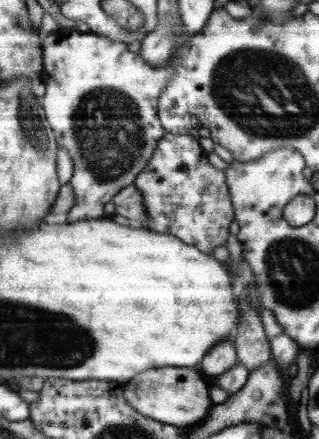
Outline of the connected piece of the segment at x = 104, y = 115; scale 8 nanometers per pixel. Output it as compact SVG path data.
M61 27L44 36L43 64L46 72L43 80L46 92L42 96L43 108L59 146L67 150L73 163L70 184L75 203L67 212L67 222L105 218L105 204L112 202L122 188L133 185L145 170L159 140L167 133L158 115L158 98L166 90L178 63L179 58L171 56L167 64L154 67L138 53L130 52L123 42L111 42L111 39L95 34L79 34L78 30L75 32L71 28Z

